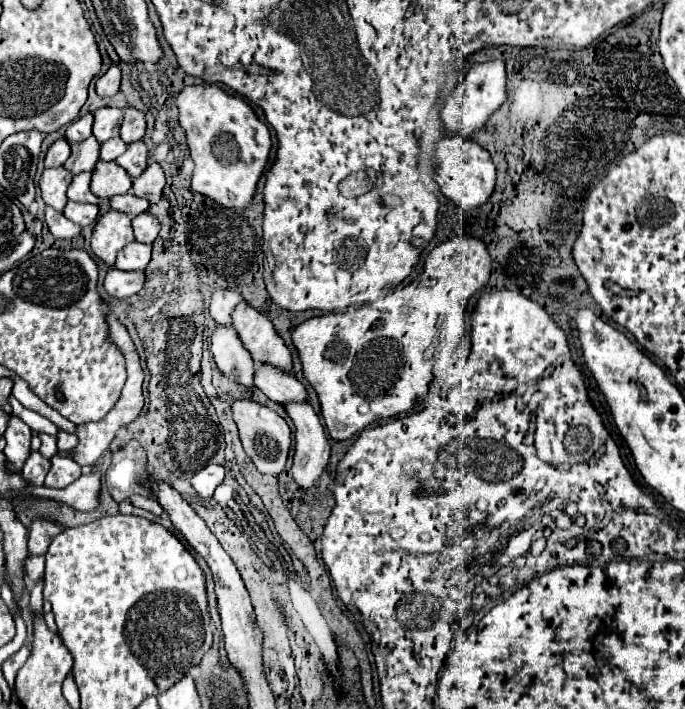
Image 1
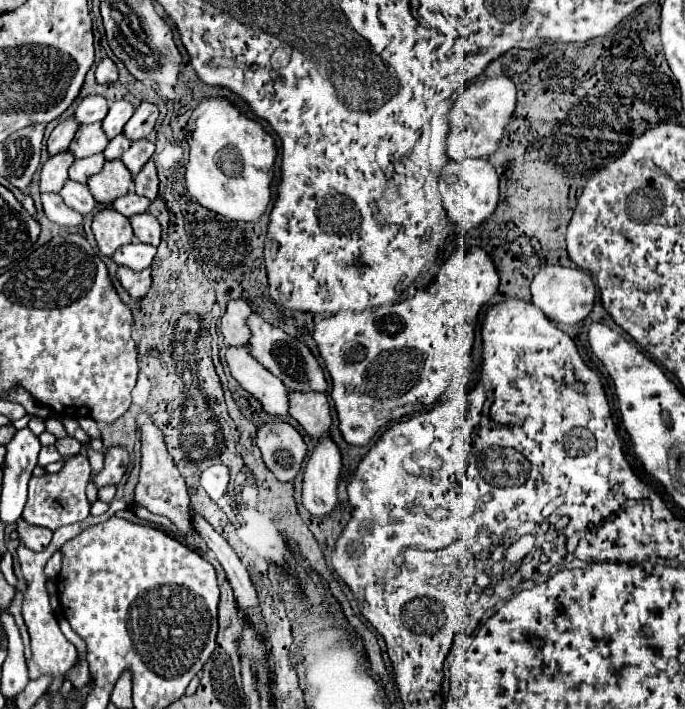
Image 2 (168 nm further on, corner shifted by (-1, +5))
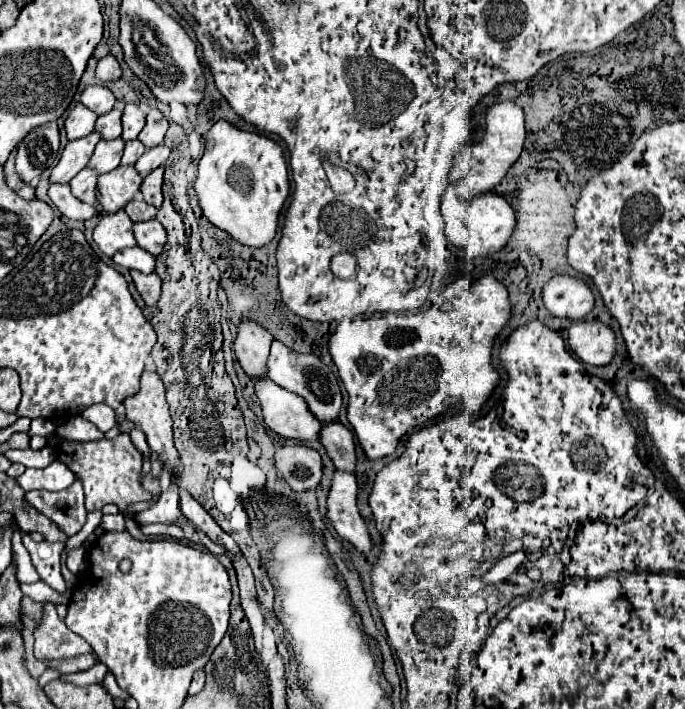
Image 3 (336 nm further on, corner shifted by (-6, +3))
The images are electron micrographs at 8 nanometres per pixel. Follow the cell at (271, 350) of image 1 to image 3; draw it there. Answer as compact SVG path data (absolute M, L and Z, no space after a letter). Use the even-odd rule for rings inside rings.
M278 339L272 341L270 347L270 355L268 355L268 377L282 385L284 389L304 397L304 401L308 403L308 409L320 419L320 421L334 421L338 419L340 407L342 407L342 393L338 387L338 379L332 373L332 369L322 363L316 355L312 353L296 353L290 347L286 347L284 343L280 343Z

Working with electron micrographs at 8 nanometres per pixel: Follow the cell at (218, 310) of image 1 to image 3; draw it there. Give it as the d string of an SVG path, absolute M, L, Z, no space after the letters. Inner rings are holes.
M244 317L240 321L234 339L234 353L240 367L250 379L266 375L266 353L270 351L270 341L272 335L256 321L250 317Z

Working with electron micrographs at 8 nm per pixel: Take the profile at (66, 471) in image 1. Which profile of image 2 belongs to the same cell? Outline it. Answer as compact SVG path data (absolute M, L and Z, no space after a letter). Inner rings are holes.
M85 455L69 457L65 461L65 467L55 475L31 477L31 481L29 481L29 499L27 499L23 517L29 523L43 525L51 531L55 531L63 525L83 521L89 515L89 503L87 503L87 497L85 497L85 487L89 483L89 477L91 477L91 465L89 465Z

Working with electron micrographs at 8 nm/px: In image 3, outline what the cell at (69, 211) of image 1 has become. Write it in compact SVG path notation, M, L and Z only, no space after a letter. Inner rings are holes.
M82 169L72 181L70 181L70 189L72 195L76 199L80 199L82 203L88 205L96 205L96 179L98 175L90 169Z

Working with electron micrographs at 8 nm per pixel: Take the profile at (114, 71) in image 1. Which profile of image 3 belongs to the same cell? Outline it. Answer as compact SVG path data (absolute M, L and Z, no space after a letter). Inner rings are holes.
M106 55L106 57L102 57L100 61L98 61L98 67L96 67L96 77L100 79L100 81L116 81L116 79L120 79L120 75L122 75L122 69L120 69L120 65L118 65L118 61L112 57L112 55Z

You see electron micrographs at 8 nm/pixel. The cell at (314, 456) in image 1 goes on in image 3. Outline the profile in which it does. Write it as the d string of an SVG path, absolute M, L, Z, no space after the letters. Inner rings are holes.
M336 469L326 499L326 511L328 511L326 515L340 539L350 541L358 551L366 553L372 543L364 519L360 517L356 507L356 493L358 493L356 477L348 471Z

